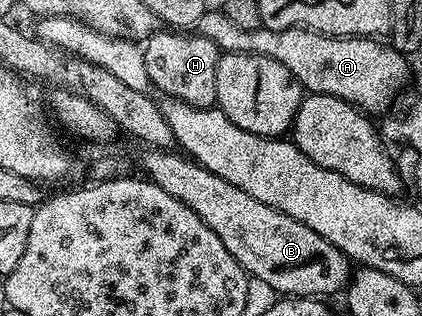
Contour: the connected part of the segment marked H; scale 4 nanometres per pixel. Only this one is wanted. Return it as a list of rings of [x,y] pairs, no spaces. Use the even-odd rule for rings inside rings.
[[[161,28],[151,34],[142,46],[149,83],[164,93],[165,99],[176,98],[198,108],[216,106],[218,92],[218,64],[221,50],[214,40],[195,32],[181,32],[176,28]]]

